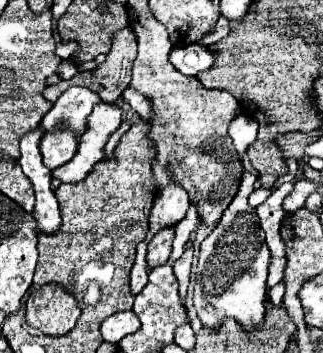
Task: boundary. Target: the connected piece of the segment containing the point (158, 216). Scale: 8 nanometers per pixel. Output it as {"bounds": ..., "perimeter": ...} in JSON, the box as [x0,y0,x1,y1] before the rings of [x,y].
{"bounds":[138,184,190,250],"perimeter":[[[168,184],[166,188],[162,188],[158,192],[158,198],[154,200],[152,206],[152,214],[150,214],[150,236],[146,236],[146,240],[138,246],[142,250],[146,250],[148,240],[162,228],[166,226],[176,226],[188,212],[190,208],[190,200],[186,190],[178,188],[178,184]]]}

